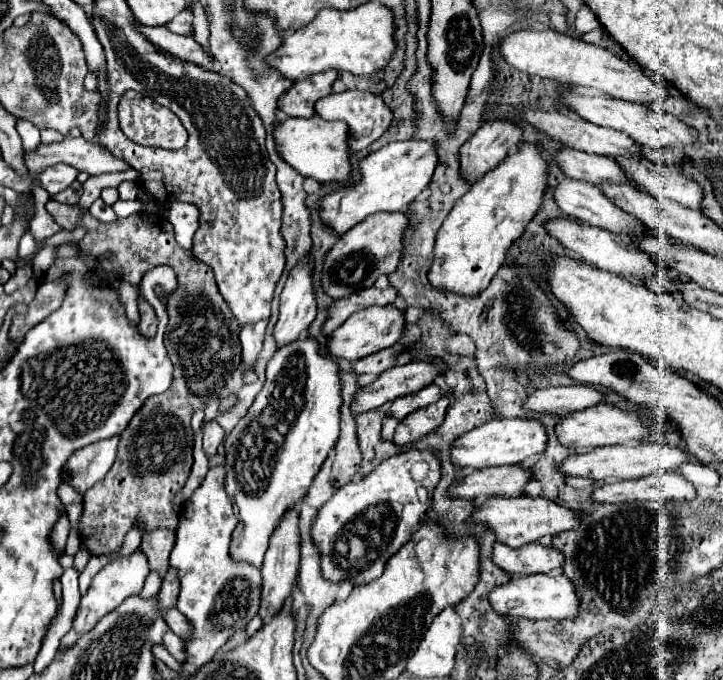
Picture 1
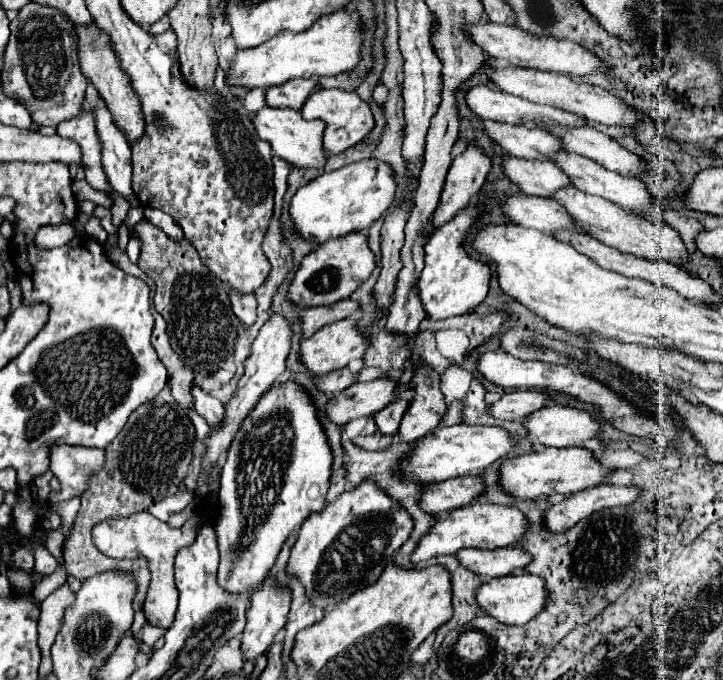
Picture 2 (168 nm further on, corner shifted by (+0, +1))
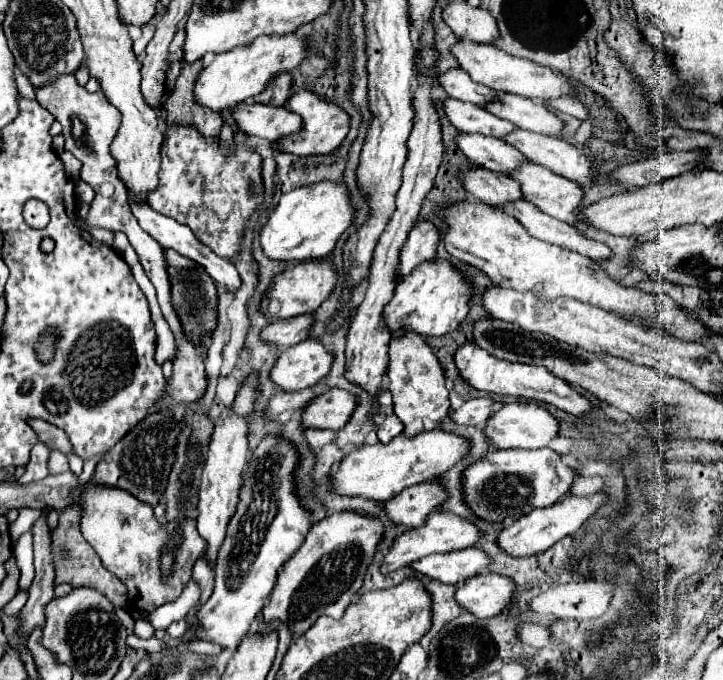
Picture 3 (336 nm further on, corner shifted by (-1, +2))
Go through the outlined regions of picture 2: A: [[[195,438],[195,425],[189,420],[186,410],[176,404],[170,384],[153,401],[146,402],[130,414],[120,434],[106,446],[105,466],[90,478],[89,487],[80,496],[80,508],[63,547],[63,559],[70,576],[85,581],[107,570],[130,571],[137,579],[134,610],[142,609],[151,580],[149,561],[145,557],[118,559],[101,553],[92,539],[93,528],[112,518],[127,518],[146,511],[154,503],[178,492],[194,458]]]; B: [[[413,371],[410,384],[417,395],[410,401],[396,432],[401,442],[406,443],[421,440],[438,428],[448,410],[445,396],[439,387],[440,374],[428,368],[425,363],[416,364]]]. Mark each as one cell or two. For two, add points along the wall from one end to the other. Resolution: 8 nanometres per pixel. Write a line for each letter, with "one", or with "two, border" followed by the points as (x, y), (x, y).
A: one
B: one

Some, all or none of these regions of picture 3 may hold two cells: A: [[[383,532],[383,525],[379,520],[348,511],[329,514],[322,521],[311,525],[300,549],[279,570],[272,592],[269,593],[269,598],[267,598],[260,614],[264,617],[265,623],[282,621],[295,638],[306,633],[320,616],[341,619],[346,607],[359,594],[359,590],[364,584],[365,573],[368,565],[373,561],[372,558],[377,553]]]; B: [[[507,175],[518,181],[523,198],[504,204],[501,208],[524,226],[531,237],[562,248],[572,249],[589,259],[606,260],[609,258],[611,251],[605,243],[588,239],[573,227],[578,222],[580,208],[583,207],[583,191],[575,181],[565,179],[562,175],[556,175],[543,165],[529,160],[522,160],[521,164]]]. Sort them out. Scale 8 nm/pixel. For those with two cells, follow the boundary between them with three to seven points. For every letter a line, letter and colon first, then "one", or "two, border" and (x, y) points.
A: one
B: two, border (522, 198), (533, 203), (543, 212), (573, 225)

